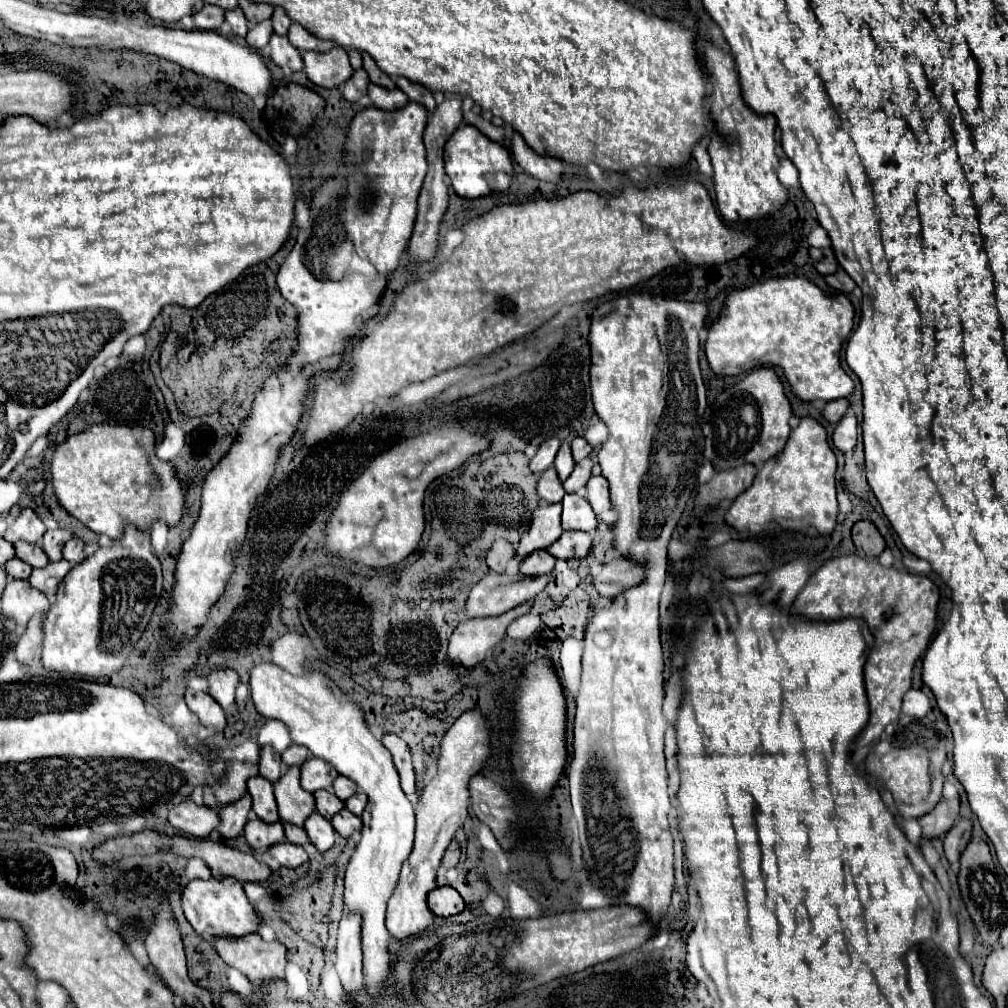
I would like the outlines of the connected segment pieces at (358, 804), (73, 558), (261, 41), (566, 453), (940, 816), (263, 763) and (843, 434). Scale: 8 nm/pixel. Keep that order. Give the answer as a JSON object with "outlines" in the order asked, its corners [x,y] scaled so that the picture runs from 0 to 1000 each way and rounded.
{"outlines":[[[[353,786],[353,788],[351,788],[351,790],[347,790],[341,798],[343,798],[343,802],[345,802],[349,808],[357,810],[357,808],[359,808],[359,804],[361,804],[361,800],[363,800],[363,796],[365,796],[363,788],[361,788],[361,786]]],[[[71,534],[69,538],[65,538],[65,542],[63,542],[63,554],[67,556],[67,558],[81,558],[83,556],[83,548],[81,548],[81,544],[83,544],[83,538],[79,536],[79,534]]],[[[268,20],[250,24],[250,28],[248,28],[246,34],[244,34],[244,44],[250,46],[250,48],[254,48],[254,50],[258,50],[258,48],[262,48],[262,46],[266,44],[270,32],[272,32],[272,30],[270,30],[270,22],[268,22]]],[[[558,438],[556,446],[554,446],[554,450],[552,450],[552,456],[550,456],[550,464],[554,466],[554,472],[556,472],[558,478],[565,472],[565,468],[569,466],[569,460],[571,460],[571,458],[569,458],[569,454],[567,454],[565,440],[563,440],[563,438]]],[[[950,792],[935,794],[923,808],[911,812],[915,819],[915,829],[917,831],[937,829],[946,819],[946,815],[950,815],[950,802],[952,802]]],[[[260,740],[258,742],[258,754],[256,754],[256,760],[258,760],[258,770],[266,772],[268,776],[274,776],[280,768],[280,754],[278,754],[278,748],[268,740]]],[[[845,409],[837,411],[835,417],[831,419],[827,431],[825,431],[825,438],[833,448],[845,448],[849,442],[849,415]]]]}

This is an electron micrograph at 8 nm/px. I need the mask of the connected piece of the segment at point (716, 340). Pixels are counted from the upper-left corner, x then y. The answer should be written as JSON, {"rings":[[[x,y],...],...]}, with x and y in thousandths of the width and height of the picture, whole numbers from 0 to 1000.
{"rings":[[[800,276],[760,278],[720,294],[712,315],[702,325],[700,355],[710,373],[732,373],[754,363],[774,365],[788,393],[798,399],[839,395],[847,387],[847,379],[833,363],[833,347],[847,323],[847,306],[837,292],[817,290]]]}

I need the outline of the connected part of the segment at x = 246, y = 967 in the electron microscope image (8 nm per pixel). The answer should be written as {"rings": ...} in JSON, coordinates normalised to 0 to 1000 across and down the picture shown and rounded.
{"rings":[[[244,927],[238,931],[210,931],[216,948],[246,968],[250,976],[258,976],[268,970],[282,970],[284,940],[276,933],[262,935],[256,927]]]}

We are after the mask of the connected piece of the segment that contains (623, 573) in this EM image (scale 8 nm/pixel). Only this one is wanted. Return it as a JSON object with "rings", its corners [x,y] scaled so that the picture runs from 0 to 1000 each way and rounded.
{"rings":[[[619,552],[619,554],[611,554],[599,560],[599,563],[589,571],[589,583],[597,591],[611,593],[623,583],[639,577],[639,571],[641,571],[641,563],[629,558],[627,554]]]}

